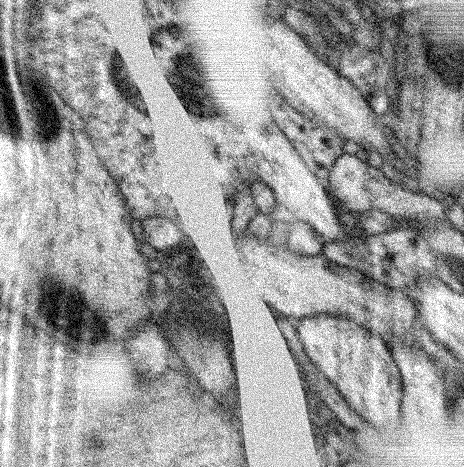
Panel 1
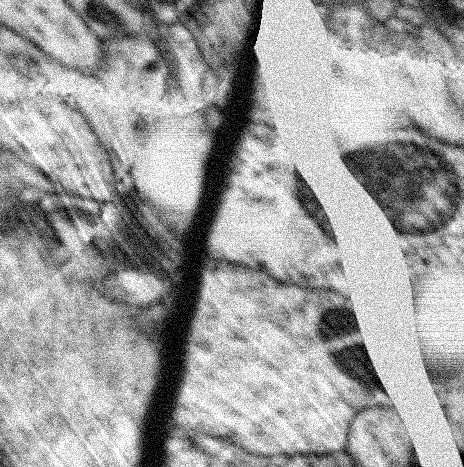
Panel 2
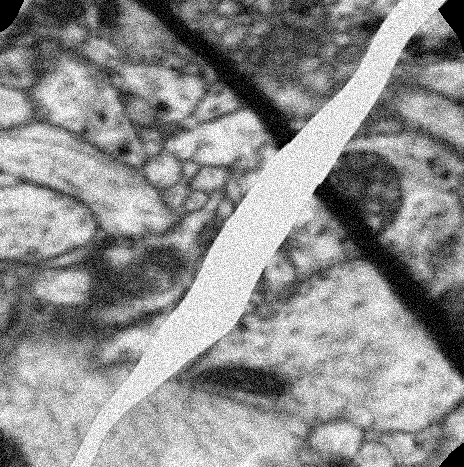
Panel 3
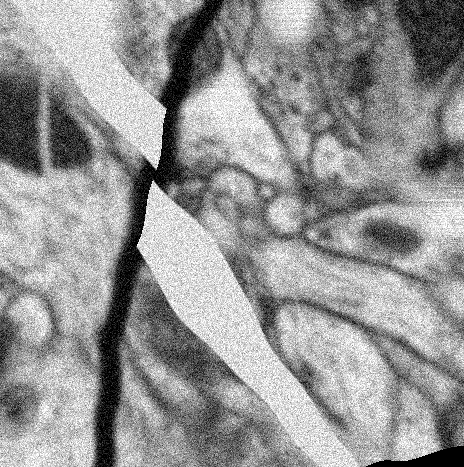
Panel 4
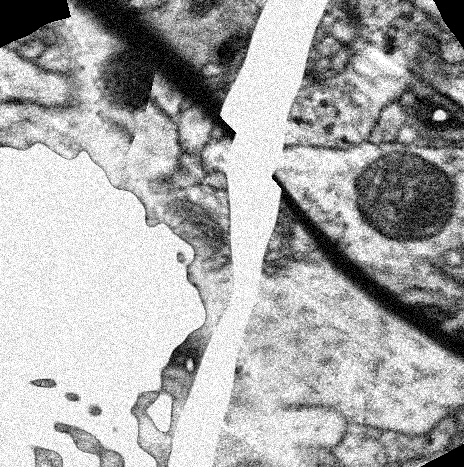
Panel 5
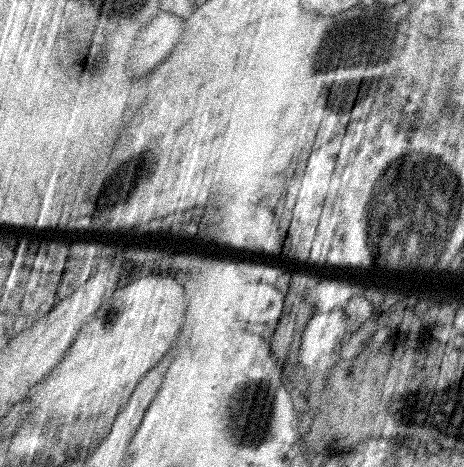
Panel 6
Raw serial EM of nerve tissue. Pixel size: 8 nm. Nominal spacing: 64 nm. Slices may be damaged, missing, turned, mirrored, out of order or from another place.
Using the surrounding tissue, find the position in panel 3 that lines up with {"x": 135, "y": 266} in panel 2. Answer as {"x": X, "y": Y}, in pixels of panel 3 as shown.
{"x": 139, "y": 314}

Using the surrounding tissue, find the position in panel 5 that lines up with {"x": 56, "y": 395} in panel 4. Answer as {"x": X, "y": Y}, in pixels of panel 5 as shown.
{"x": 241, "y": 445}

